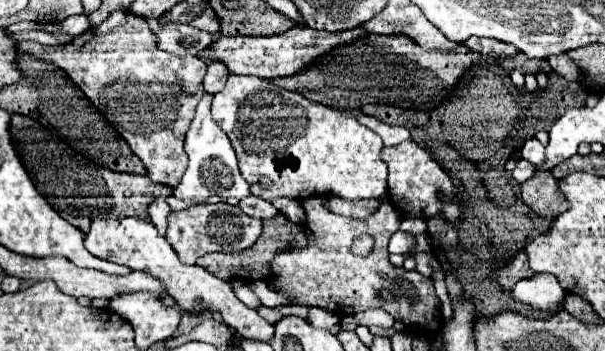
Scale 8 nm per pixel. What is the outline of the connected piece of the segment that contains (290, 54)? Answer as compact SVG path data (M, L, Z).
M297 24L287 32L273 34L273 36L221 36L205 52L211 52L211 60L223 62L231 74L251 74L251 76L269 80L277 76L297 74L299 70L309 66L315 58L327 54L331 48L353 42L361 36L365 36L365 30L361 28L347 30L347 32L323 32L323 30L319 32L319 30L311 30L305 24Z

